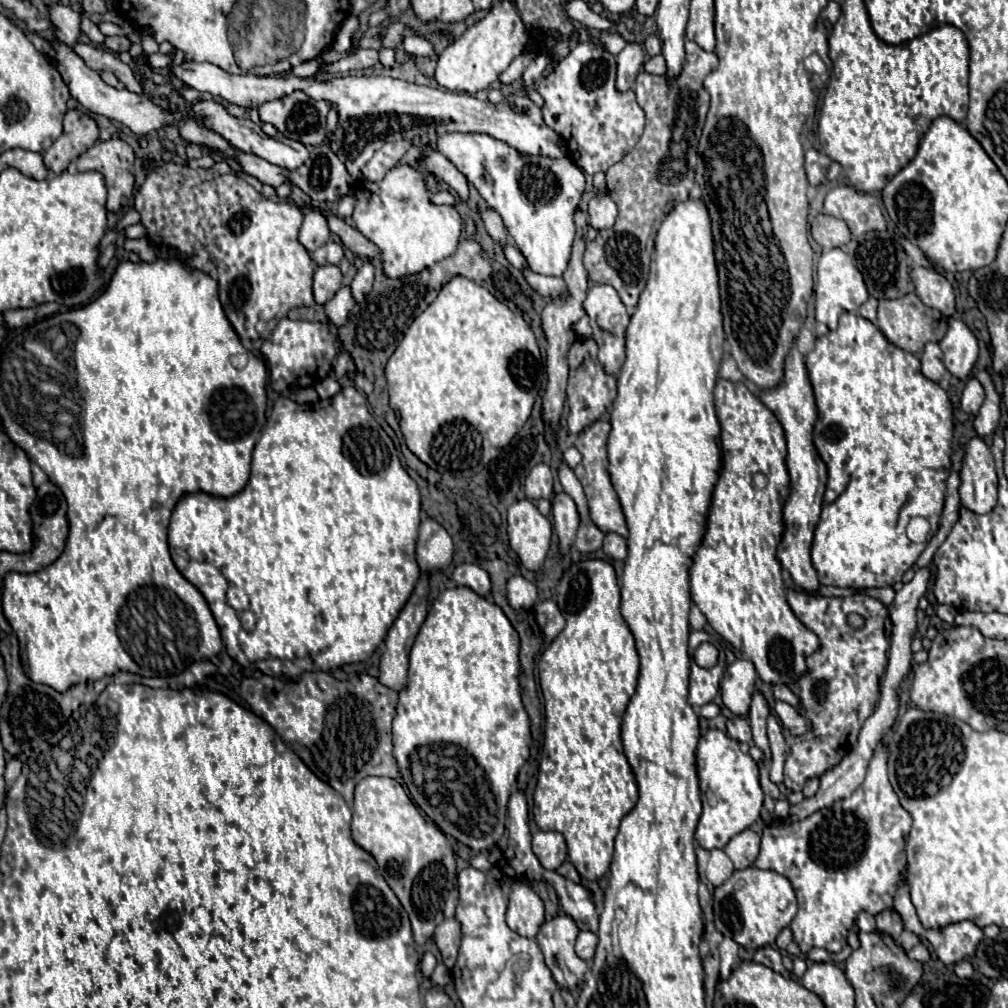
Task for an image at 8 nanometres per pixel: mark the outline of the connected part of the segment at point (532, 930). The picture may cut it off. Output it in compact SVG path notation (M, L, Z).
M516 881L512 885L506 923L512 931L528 939L534 939L538 927L544 923L544 903L524 881Z

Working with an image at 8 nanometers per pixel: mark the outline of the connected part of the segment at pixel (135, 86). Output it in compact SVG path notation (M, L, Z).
M76 43L74 53L78 57L84 59L84 63L94 69L94 71L112 71L124 85L126 89L134 91L134 93L142 93L140 83L134 79L134 73L128 65L124 65L116 55L112 55L110 51L100 51L96 49L92 43Z

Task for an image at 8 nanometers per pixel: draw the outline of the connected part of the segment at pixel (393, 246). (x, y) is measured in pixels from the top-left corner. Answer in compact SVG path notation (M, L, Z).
M394 167L380 183L358 183L352 187L352 193L358 201L352 219L358 231L378 247L386 277L398 279L420 273L426 269L426 263L436 263L456 251L462 219L454 207L430 203L424 175L416 169Z

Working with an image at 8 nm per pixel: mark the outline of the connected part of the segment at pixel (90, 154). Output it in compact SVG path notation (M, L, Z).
M122 139L98 141L78 157L78 171L98 171L106 177L108 209L122 213L134 193L134 151Z

